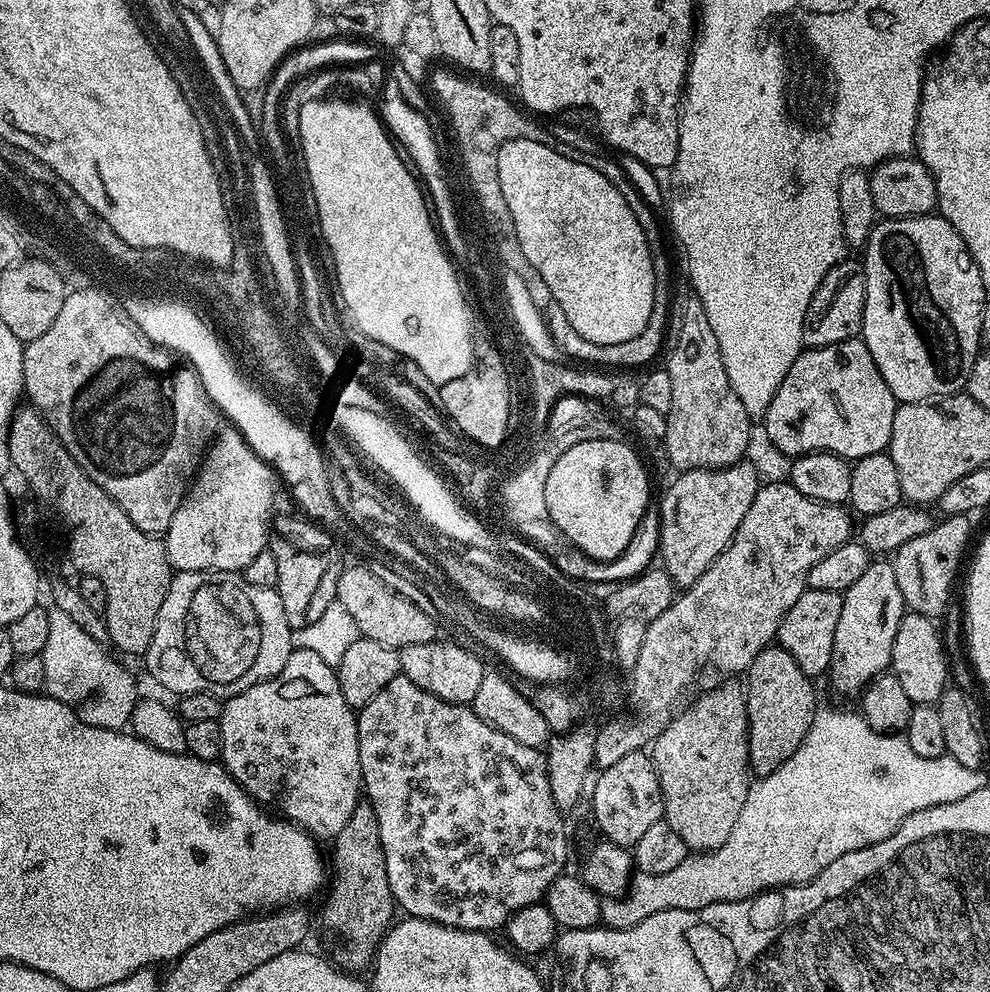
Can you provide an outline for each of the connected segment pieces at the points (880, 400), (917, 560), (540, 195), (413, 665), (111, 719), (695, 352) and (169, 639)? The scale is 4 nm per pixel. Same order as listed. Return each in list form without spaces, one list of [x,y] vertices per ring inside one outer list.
[[[857,338],[801,350],[798,358],[794,358],[794,366],[790,366],[790,374],[782,378],[782,386],[778,386],[762,423],[769,442],[787,458],[805,456],[808,452],[833,452],[844,460],[855,462],[887,449],[897,407],[890,386],[886,386],[882,374],[878,374],[878,366],[874,366],[870,350],[863,339]]]
[[[968,516],[943,517],[939,522],[933,523],[926,534],[906,542],[906,546],[899,548],[891,557],[890,563],[898,578],[898,590],[902,590],[902,598],[911,611],[933,618],[940,618],[943,614],[944,607],[952,596],[956,571],[964,560],[964,547],[972,536],[970,521]]]
[[[518,138],[506,142],[498,150],[498,182],[502,182],[502,195],[506,198],[506,206],[510,208],[510,215],[514,220],[513,234],[518,238],[522,254],[526,256],[526,262],[530,264],[542,276],[543,282],[549,287],[555,307],[560,307],[563,323],[569,328],[578,330],[582,338],[586,338],[595,344],[617,344],[618,342],[630,342],[630,338],[638,338],[642,330],[650,322],[650,314],[654,310],[654,302],[658,295],[656,286],[656,271],[652,255],[648,249],[646,234],[642,226],[638,224],[638,219],[634,216],[634,211],[626,204],[626,199],[618,192],[614,182],[606,178],[603,174],[598,174],[591,166],[586,166],[585,162],[574,162],[570,158],[564,158],[551,144],[544,144],[541,140],[527,140]]]
[[[437,638],[430,642],[406,646],[399,649],[399,653],[402,675],[410,678],[414,686],[422,686],[422,690],[451,704],[471,705],[474,694],[478,694],[478,686],[482,686],[486,665],[470,649],[463,648],[452,640]]]
[[[49,607],[48,618],[50,635],[40,653],[42,666],[46,666],[44,692],[73,708],[76,716],[90,726],[123,729],[131,721],[138,703],[135,678],[115,660],[117,657],[107,647],[90,638],[65,611]]]
[[[689,298],[680,312],[680,337],[668,356],[666,371],[670,374],[674,393],[662,437],[669,462],[680,472],[741,463],[747,457],[744,455],[752,440],[754,420],[746,406],[742,406],[742,398],[734,394],[734,386],[730,386],[718,338],[714,338],[706,310],[702,310],[702,302],[698,299]]]
[[[176,572],[170,590],[166,590],[162,610],[158,610],[154,638],[150,638],[142,663],[166,691],[177,692],[177,697],[203,692],[221,698],[237,696],[259,680],[268,680],[284,669],[294,651],[293,631],[286,622],[286,610],[282,610],[282,598],[275,588],[250,586],[243,575],[235,572]]]

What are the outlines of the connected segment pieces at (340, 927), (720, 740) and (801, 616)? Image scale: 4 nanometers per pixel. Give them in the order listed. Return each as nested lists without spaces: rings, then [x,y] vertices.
[[[361,802],[356,805],[354,814],[350,814],[350,822],[346,822],[346,826],[331,841],[330,847],[330,868],[336,871],[336,877],[333,880],[331,877],[327,889],[324,924],[344,943],[344,948],[336,948],[330,953],[330,959],[339,969],[349,974],[360,974],[376,959],[377,947],[393,923],[392,911],[398,908],[392,898],[390,878],[386,878],[382,834],[378,834],[378,818],[371,804]]]
[[[724,682],[721,688],[712,688],[701,700],[696,700],[685,712],[669,719],[664,724],[662,734],[650,745],[652,764],[660,779],[660,789],[664,799],[664,820],[686,842],[686,846],[696,854],[714,851],[734,830],[738,814],[750,790],[754,776],[748,762],[748,701],[736,682]]]
[[[808,588],[782,618],[780,629],[776,632],[779,647],[788,651],[794,662],[798,662],[798,666],[802,666],[802,670],[808,676],[819,678],[823,672],[825,675],[831,669],[834,630],[838,627],[843,601],[841,593]]]

